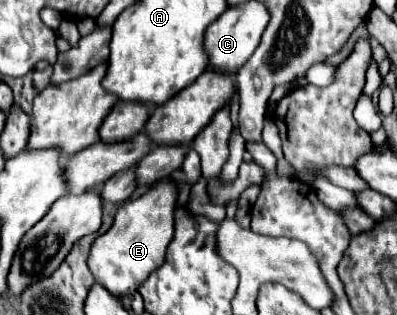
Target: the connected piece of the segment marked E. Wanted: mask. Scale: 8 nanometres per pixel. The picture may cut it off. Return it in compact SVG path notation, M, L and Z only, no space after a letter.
M171 179L157 181L139 199L129 199L119 207L111 229L101 235L89 249L87 267L95 281L113 297L133 295L151 271L163 265L165 249L173 239L173 209L177 205L177 189Z

